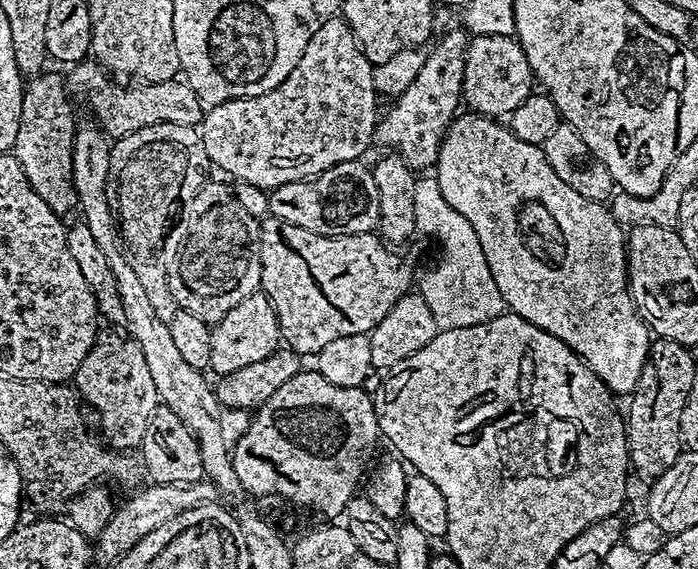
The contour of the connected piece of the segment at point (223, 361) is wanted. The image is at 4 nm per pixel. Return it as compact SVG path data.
M257 290L250 298L242 298L230 314L226 314L212 328L210 338L210 368L216 371L217 377L230 374L230 370L238 370L241 366L250 366L250 362L259 362L270 353L275 352L280 339L280 323L276 317L274 306L268 301L263 291Z

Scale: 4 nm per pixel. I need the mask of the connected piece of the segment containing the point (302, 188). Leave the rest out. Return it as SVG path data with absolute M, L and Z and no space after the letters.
M360 160L342 162L311 179L286 182L271 189L268 192L268 210L282 222L290 222L290 226L302 226L302 230L310 230L319 236L349 236L359 232L370 232L380 223L378 186L374 186L371 167L367 163L364 165Z

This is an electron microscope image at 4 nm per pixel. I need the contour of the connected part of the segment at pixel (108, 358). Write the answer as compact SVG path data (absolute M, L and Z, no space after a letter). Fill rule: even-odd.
M112 330L109 336L101 335L86 358L82 358L82 366L78 366L74 377L74 387L81 401L91 411L92 408L96 411L100 419L98 432L104 443L113 450L136 450L143 445L146 430L157 408L161 407L160 395L154 386L154 378L150 378L146 354L142 354L138 342L116 332L119 331Z

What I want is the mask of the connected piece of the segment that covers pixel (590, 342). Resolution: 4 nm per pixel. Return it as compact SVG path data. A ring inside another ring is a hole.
M479 114L467 115L457 115L451 126L448 127L434 165L434 175L437 186L442 190L442 198L446 198L446 202L450 202L450 206L454 206L454 210L458 210L458 214L462 214L462 218L466 218L466 222L470 222L470 226L474 226L474 234L478 234L478 242L482 242L482 254L486 254L490 274L494 274L494 282L502 294L505 305L515 315L526 318L534 326L554 334L554 338L558 338L562 342L566 342L566 346L570 346L570 350L574 350L580 355L585 366L594 370L600 383L607 386L609 392L613 394L635 392L641 383L640 375L643 372L645 375L648 364L650 329L636 312L632 295L628 293L628 250L625 229L601 201L582 198L582 194L578 194L578 190L570 190L570 186L566 186L566 182L562 182L562 178L558 178L558 174L554 174L550 162L546 162L541 145L522 142L522 138L518 138L512 133L511 127L504 125L503 128L500 122L493 117Z

